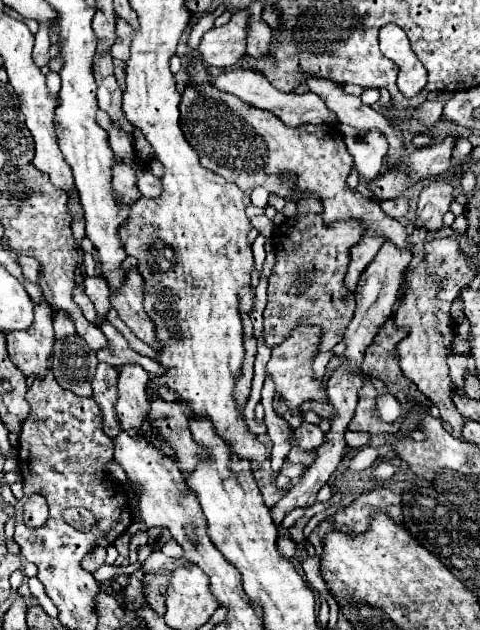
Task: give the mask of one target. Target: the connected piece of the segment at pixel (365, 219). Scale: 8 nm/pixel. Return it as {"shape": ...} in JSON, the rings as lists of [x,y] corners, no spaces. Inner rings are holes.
{"shape":[[[201,61],[193,63],[189,71],[197,87],[187,87],[181,95],[181,129],[189,145],[199,153],[199,163],[205,169],[235,183],[247,195],[251,195],[255,187],[265,187],[269,193],[289,201],[297,201],[301,195],[311,193],[321,201],[333,199],[329,223],[357,219],[363,223],[363,237],[375,235],[395,243],[399,249],[409,247],[407,229],[397,219],[387,217],[379,209],[379,203],[363,199],[361,193],[347,189],[347,175],[351,173],[353,159],[345,149],[337,125],[303,125],[291,129],[275,115],[211,87],[211,75]]]}

